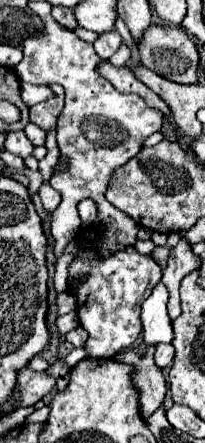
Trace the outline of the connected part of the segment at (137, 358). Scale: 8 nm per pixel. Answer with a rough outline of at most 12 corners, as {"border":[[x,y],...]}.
{"border":[[139,345],[117,361],[135,367],[145,419],[163,405],[163,373],[153,361],[155,347]]}

